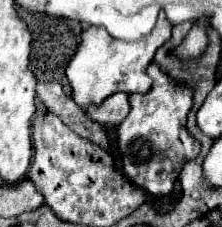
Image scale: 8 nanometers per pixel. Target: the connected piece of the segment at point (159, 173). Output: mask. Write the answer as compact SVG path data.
M156 65L148 67L148 77L152 79L150 91L128 97L130 113L118 125L116 143L124 175L152 195L164 195L172 191L182 159L190 161L192 157L198 157L200 143L186 133L186 115L192 107L192 91L176 85Z

